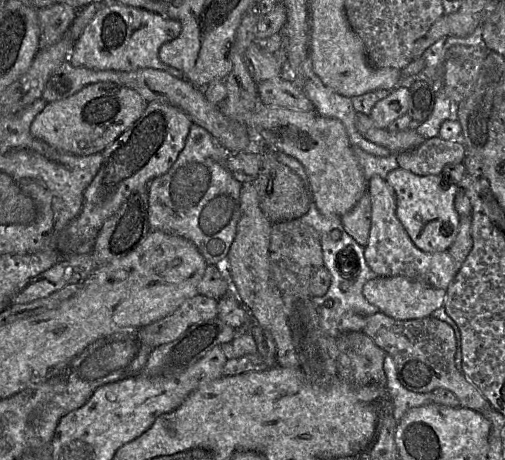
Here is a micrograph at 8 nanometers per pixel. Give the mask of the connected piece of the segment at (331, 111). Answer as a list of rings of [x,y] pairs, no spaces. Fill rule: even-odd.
[[[308,44],[308,55],[303,63],[302,89],[305,95],[308,97],[308,99],[312,102],[315,111],[319,115],[323,117],[335,118],[342,122],[342,124],[344,125],[346,129],[346,132],[348,134],[348,137],[349,137],[349,140],[352,146],[357,146],[361,148],[362,150],[364,150],[365,152],[375,155],[375,156],[387,156],[391,154],[391,152],[385,147],[382,147],[379,144],[376,144],[374,142],[367,140],[363,135],[359,133],[359,131],[357,130],[355,126],[356,112],[354,108],[352,107],[351,99],[349,97],[340,95],[336,93],[335,91],[333,91],[332,89],[326,87],[322,83],[320,78],[315,74],[313,70],[311,55],[309,53],[309,44]]]

